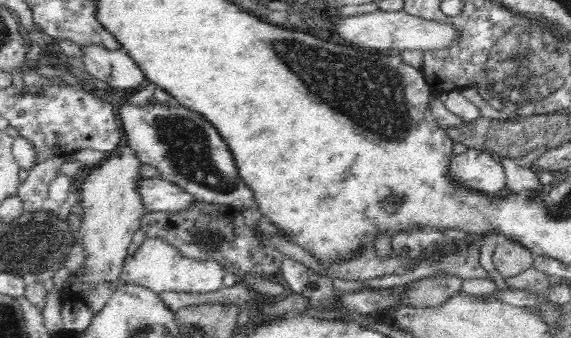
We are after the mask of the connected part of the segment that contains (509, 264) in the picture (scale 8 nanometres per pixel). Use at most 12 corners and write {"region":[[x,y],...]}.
{"region":[[501,237],[493,265],[504,277],[533,266],[535,256],[521,242]]}

